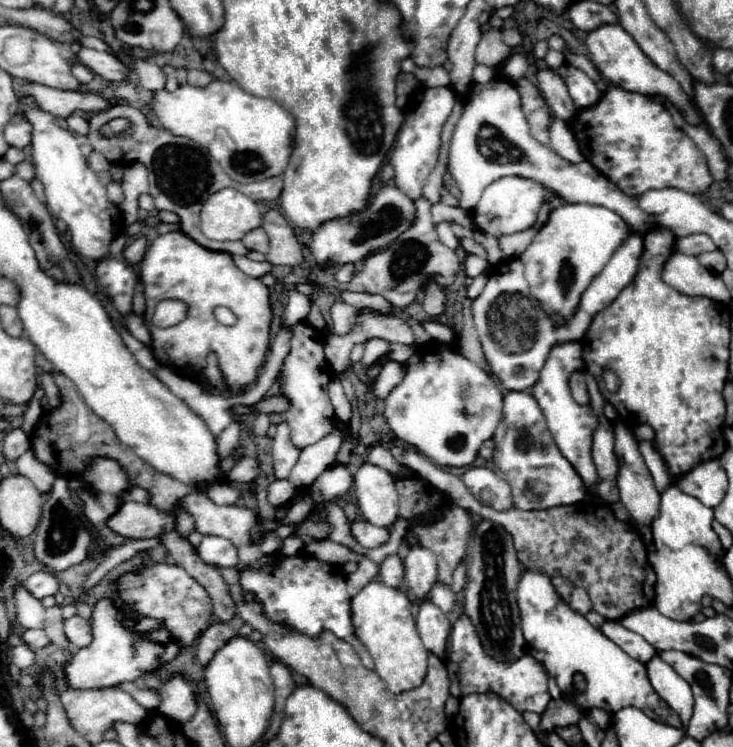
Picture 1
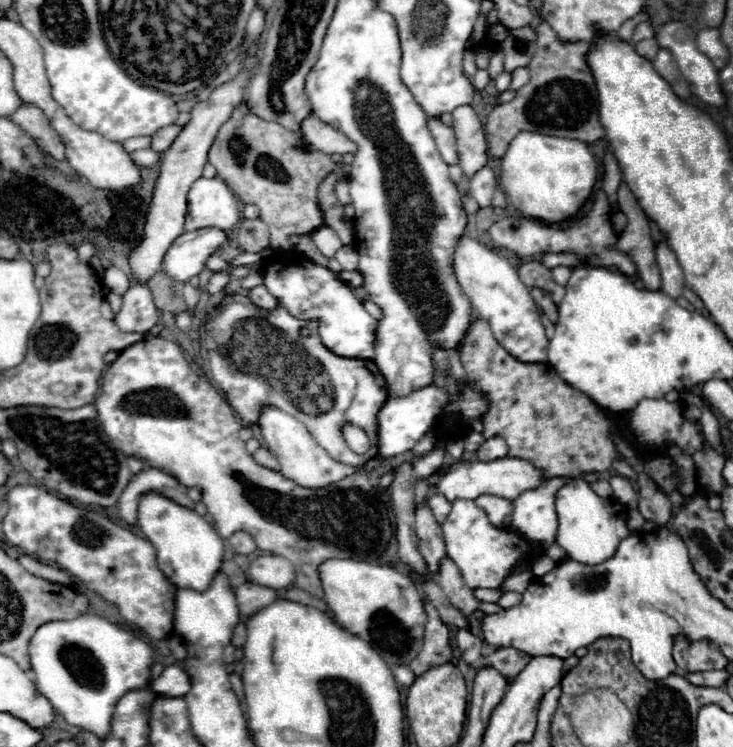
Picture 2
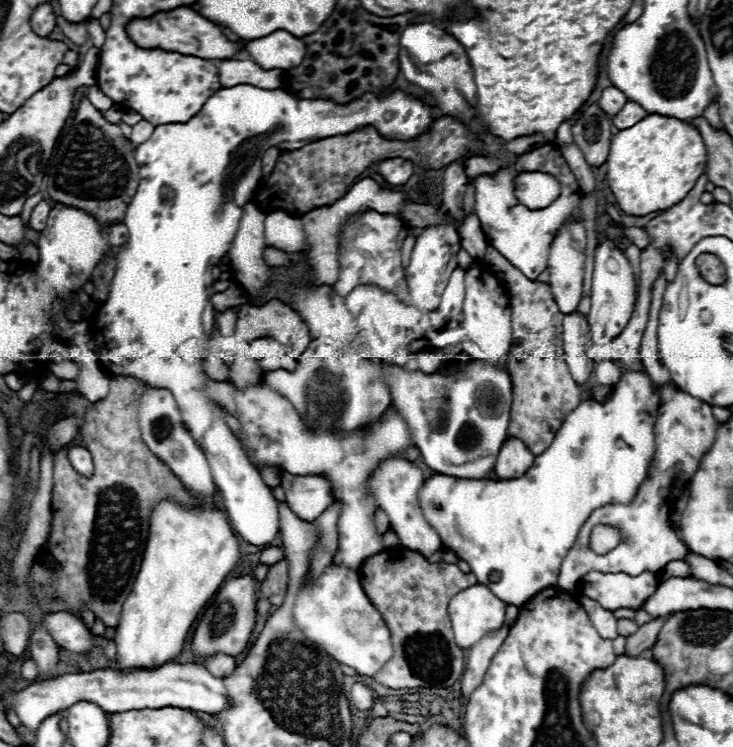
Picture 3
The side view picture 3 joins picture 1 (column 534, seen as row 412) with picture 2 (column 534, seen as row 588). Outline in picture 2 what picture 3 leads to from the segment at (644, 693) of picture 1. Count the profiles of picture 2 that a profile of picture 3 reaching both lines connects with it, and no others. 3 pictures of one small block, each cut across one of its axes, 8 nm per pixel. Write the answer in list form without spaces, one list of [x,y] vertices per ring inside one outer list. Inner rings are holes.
[[[552,478],[544,482],[536,490],[524,492],[520,498],[514,500],[514,516],[510,524],[532,544],[540,548],[548,548],[554,544],[558,518],[554,510],[556,492],[568,482],[568,478]]]

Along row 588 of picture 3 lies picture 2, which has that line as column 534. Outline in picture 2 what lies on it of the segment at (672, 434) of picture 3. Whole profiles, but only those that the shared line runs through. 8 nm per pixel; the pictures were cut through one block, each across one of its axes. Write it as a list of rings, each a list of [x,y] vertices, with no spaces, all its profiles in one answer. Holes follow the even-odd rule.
[[[544,554],[544,556],[540,556],[538,560],[532,562],[532,574],[540,578],[540,576],[544,576],[548,570],[552,570],[554,566],[556,566],[556,562],[552,562],[552,560]]]

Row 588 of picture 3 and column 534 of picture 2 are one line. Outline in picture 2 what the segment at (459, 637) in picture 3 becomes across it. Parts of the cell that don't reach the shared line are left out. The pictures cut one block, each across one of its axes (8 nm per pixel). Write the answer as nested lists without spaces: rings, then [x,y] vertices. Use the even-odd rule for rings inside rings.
[[[504,456],[504,458],[498,458],[496,462],[456,462],[454,466],[450,466],[450,470],[438,482],[438,492],[442,496],[446,496],[450,502],[458,500],[458,498],[476,500],[482,494],[492,494],[492,496],[500,496],[506,500],[516,500],[522,492],[534,490],[536,486],[544,484],[546,480],[548,478],[544,476],[544,472],[540,468],[532,466],[532,462],[528,462],[524,458]]]

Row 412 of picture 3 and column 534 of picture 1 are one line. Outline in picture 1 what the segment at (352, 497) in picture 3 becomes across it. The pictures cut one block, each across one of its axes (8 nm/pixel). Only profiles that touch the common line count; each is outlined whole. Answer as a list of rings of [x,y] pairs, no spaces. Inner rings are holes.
[[[562,204],[550,212],[548,222],[542,226],[542,230],[536,234],[532,244],[526,248],[526,252],[520,256],[524,264],[524,276],[530,284],[530,294],[540,302],[542,310],[558,324],[572,318],[576,312],[576,306],[580,304],[578,298],[582,292],[590,286],[592,278],[600,274],[600,270],[606,266],[610,256],[620,248],[620,244],[630,236],[630,228],[626,222],[612,210],[604,206],[592,206],[592,204]],[[564,342],[564,344],[554,346],[548,354],[546,364],[540,370],[540,378],[536,386],[532,386],[532,396],[536,398],[540,410],[544,412],[548,430],[552,432],[556,446],[570,460],[570,464],[580,474],[584,484],[590,488],[592,484],[598,482],[596,466],[592,462],[592,434],[596,430],[596,414],[592,414],[590,406],[580,406],[568,390],[570,374],[582,368],[584,368],[584,360],[582,360],[580,342]]]

